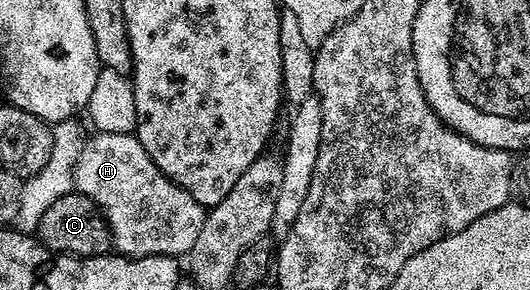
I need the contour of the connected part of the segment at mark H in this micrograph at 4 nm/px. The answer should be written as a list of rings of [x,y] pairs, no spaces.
[[[103,132],[93,134],[83,144],[81,153],[75,162],[74,190],[89,197],[99,206],[99,210],[111,227],[111,241],[114,250],[128,259],[153,257],[154,255],[186,256],[201,233],[205,208],[195,201],[183,187],[179,187],[168,175],[163,173],[145,153],[141,141],[134,134]]]

